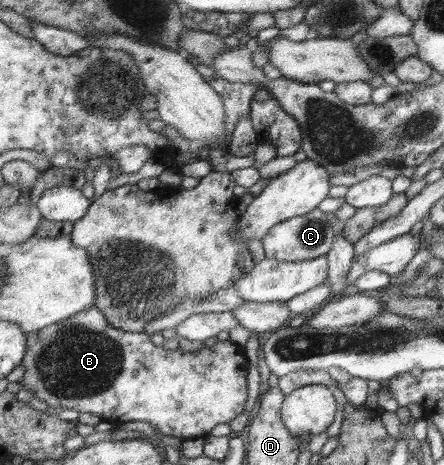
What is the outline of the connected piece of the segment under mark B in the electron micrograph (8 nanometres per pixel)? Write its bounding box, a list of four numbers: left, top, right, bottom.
[21,306,249,439]

